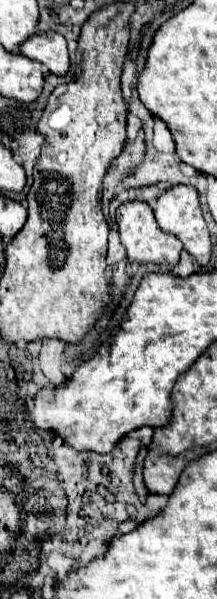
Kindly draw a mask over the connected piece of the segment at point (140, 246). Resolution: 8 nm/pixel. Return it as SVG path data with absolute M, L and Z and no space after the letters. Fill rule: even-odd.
M126 201L116 211L116 223L118 223L120 241L122 241L130 261L154 263L154 265L164 265L166 263L166 271L174 271L176 269L176 265L180 261L180 253L182 253L182 243L174 235L164 233L164 231L158 229L156 219L154 219L154 211L150 209L148 203Z

